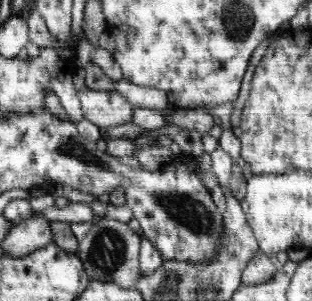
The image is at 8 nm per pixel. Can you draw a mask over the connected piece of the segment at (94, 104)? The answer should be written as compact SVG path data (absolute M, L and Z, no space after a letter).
M79 69L73 77L73 84L78 92L83 117L93 122L97 128L109 130L133 121L135 107L115 91L89 90L84 69Z

